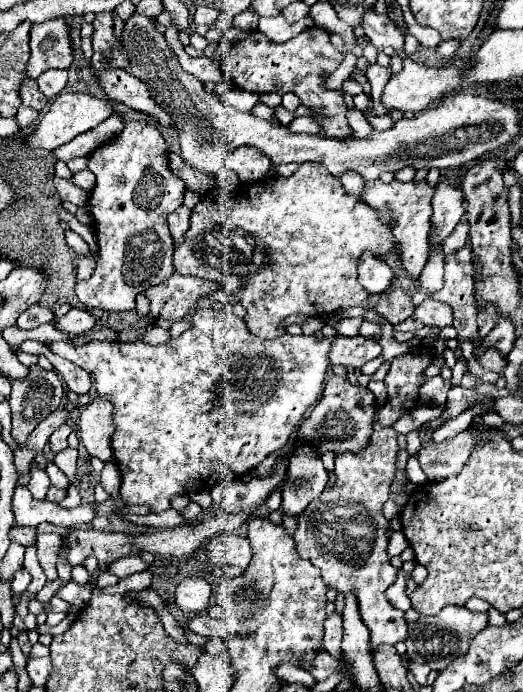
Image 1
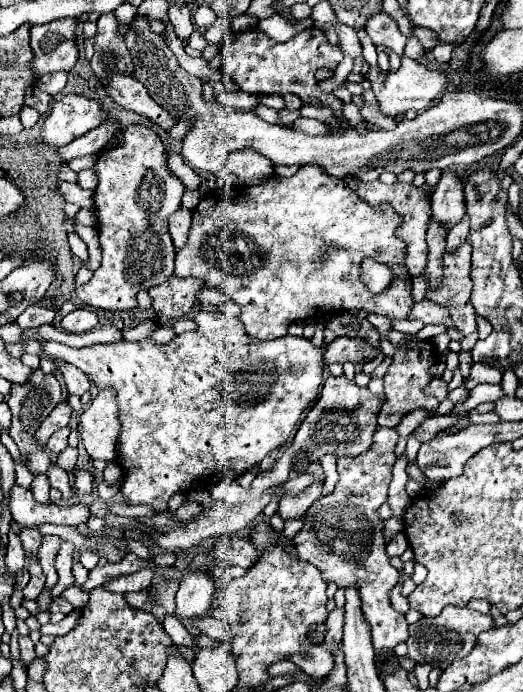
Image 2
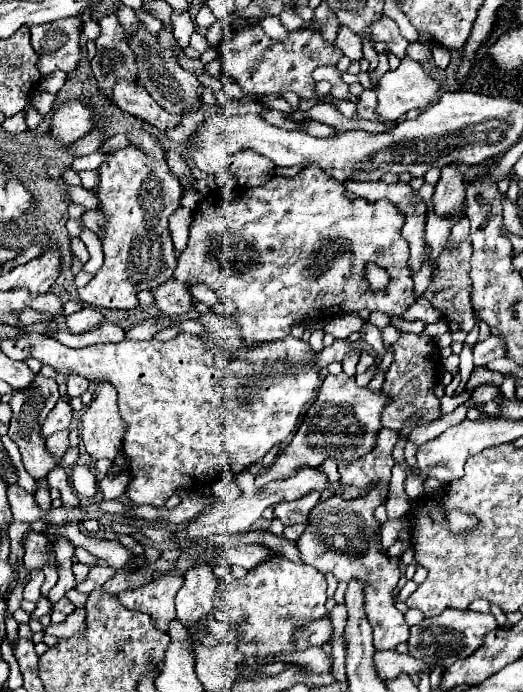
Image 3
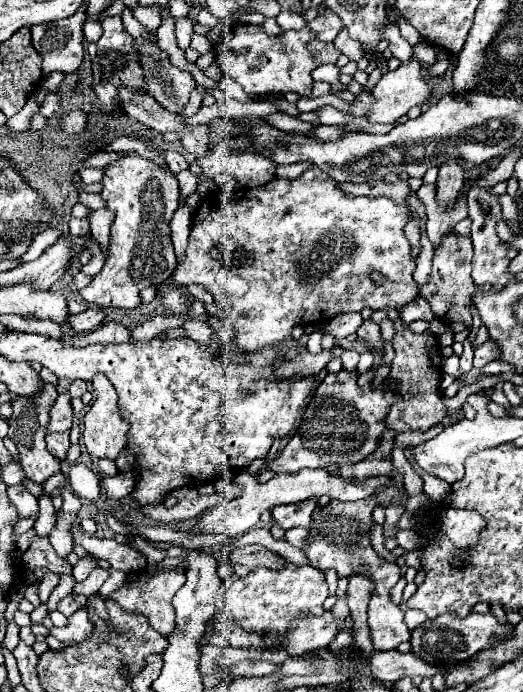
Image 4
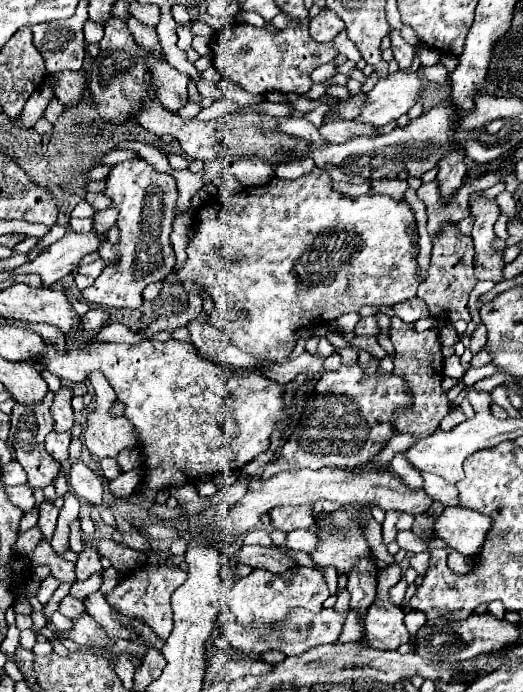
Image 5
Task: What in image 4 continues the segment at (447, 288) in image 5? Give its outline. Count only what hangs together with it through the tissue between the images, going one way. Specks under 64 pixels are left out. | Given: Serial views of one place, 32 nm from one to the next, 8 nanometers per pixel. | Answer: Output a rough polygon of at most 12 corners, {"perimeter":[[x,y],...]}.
{"perimeter":[[444,238],[420,296],[472,326],[472,242]]}

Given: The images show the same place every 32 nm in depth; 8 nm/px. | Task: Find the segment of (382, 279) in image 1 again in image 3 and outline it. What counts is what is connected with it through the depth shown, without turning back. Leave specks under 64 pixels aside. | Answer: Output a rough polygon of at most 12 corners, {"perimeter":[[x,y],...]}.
{"perimeter":[[368,264],[366,276],[370,288],[386,288],[390,276],[384,268]]}

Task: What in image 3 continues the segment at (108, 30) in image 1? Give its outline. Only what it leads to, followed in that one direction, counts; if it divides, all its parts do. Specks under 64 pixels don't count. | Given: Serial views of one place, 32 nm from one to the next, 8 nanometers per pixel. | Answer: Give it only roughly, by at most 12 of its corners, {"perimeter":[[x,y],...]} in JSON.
{"perimeter":[[114,14],[98,20],[92,72],[104,96],[136,80],[128,34]]}

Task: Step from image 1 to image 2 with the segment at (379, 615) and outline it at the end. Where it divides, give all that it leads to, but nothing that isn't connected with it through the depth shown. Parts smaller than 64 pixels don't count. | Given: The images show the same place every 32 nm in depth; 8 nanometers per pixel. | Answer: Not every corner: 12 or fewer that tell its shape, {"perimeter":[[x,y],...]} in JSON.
{"perimeter":[[398,432],[338,458],[334,492],[308,508],[298,556],[338,588],[358,588],[378,652],[408,638],[388,592],[378,508]]}

